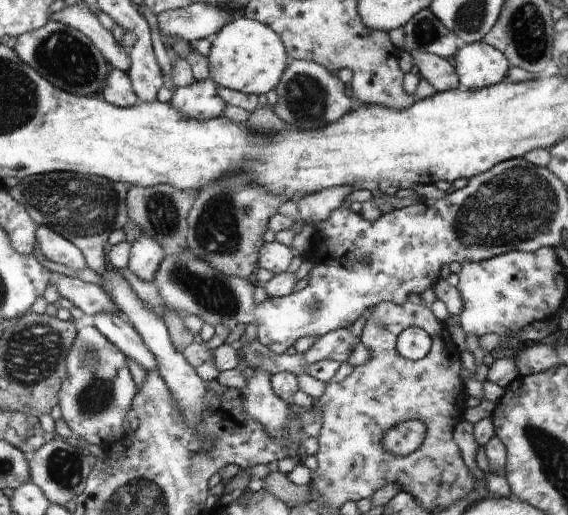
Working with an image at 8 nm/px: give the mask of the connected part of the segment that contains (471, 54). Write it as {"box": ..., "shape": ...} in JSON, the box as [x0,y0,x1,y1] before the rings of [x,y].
{"box":[452,42,511,91],"shape":[[[485,42],[464,45],[452,60],[459,91],[480,90],[497,85],[508,77],[511,64],[503,52]]]}

